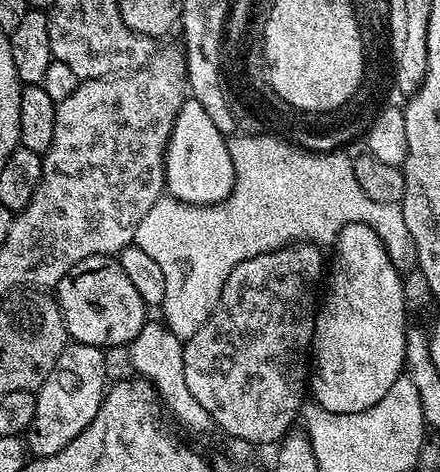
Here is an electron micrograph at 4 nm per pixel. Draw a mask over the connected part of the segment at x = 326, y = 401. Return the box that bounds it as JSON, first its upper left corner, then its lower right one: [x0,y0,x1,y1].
[308,223,408,414]

